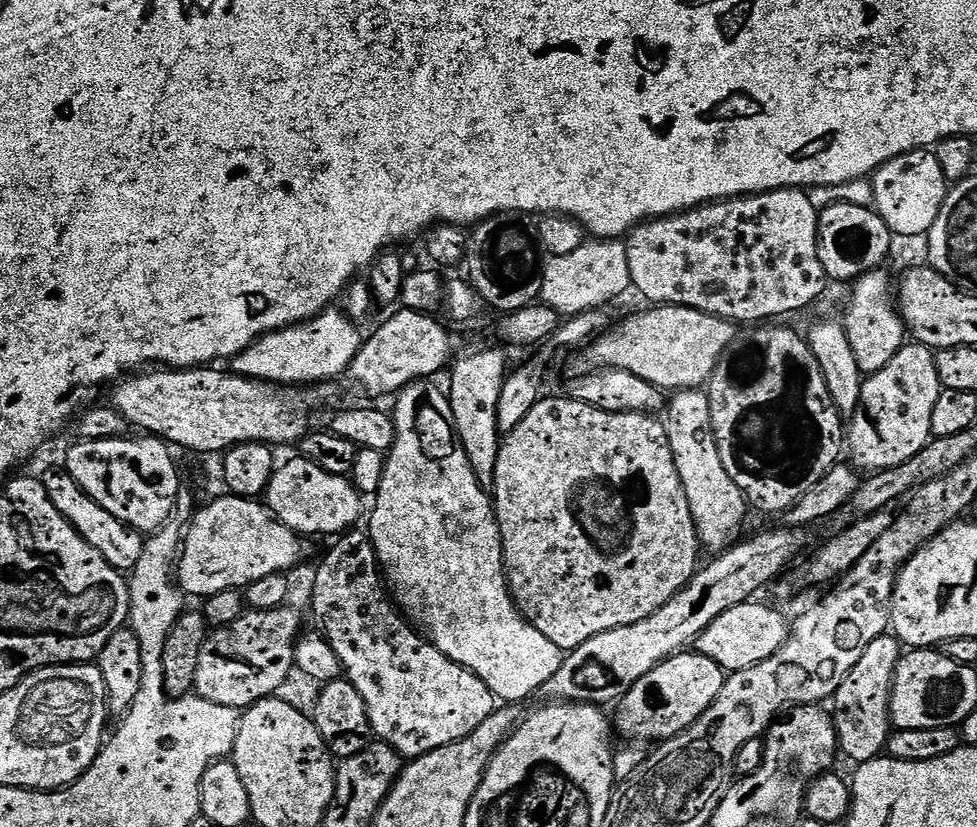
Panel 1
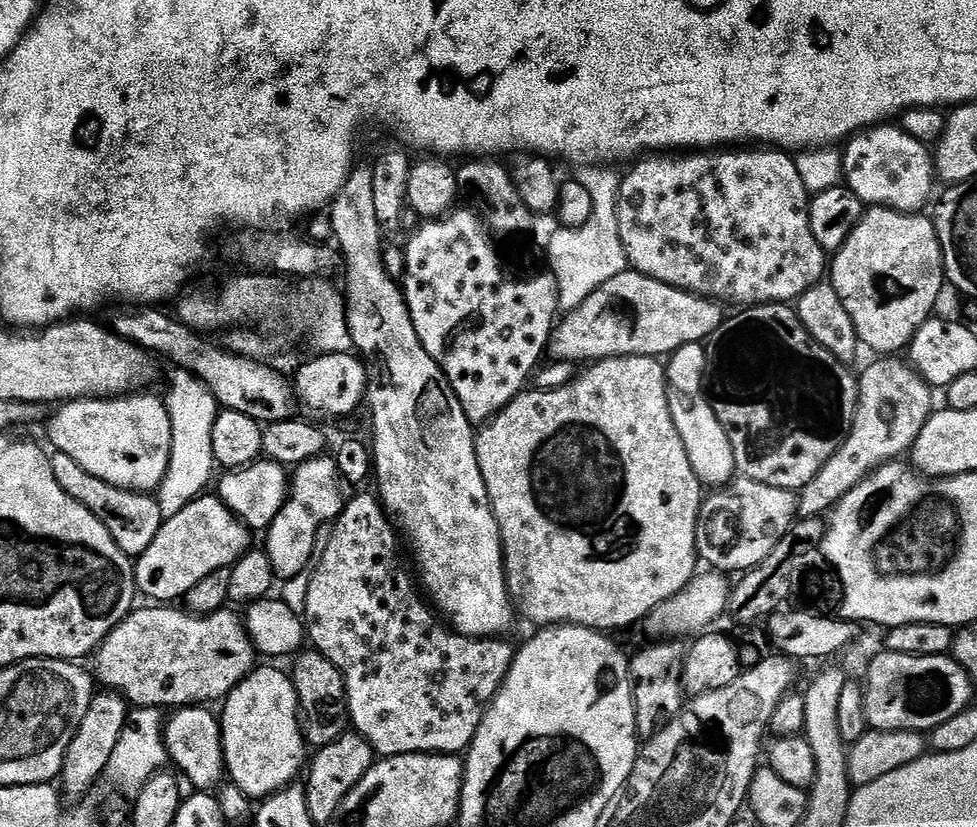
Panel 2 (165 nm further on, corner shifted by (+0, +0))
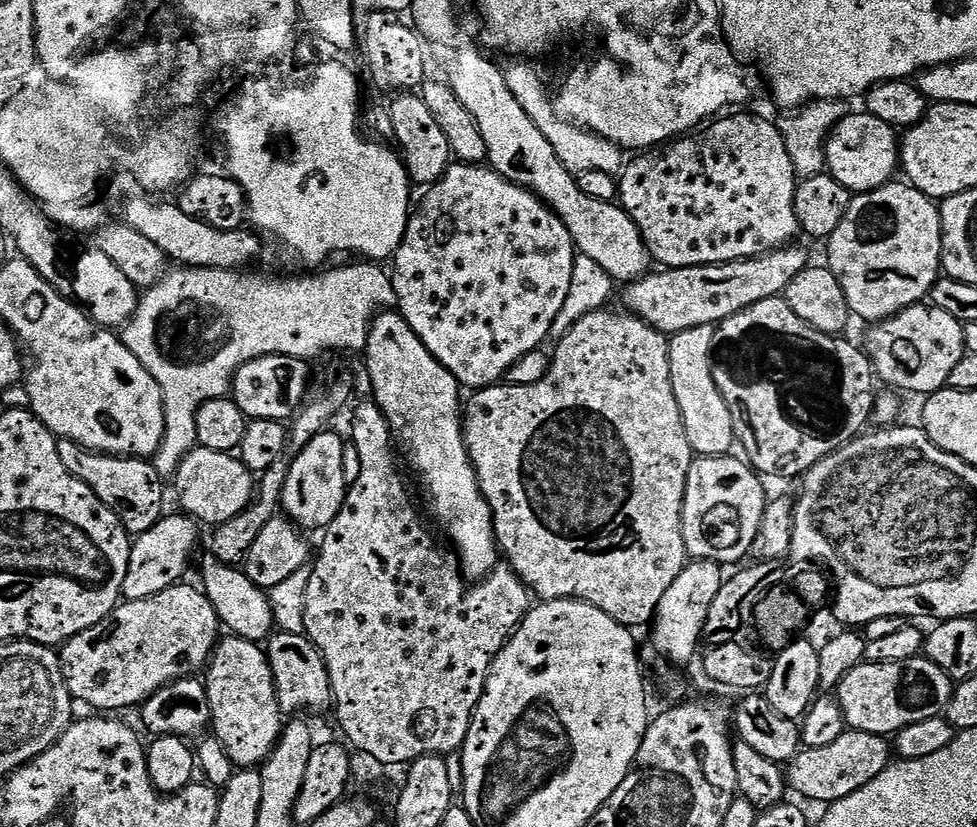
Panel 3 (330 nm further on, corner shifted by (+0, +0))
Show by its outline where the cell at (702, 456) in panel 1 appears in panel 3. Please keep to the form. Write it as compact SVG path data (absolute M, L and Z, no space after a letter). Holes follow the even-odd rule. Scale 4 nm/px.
M698 326L694 330L677 332L671 337L668 347L675 394L692 451L697 457L727 456L733 451L732 443L735 445L738 440L736 418L715 382L716 331L713 326Z

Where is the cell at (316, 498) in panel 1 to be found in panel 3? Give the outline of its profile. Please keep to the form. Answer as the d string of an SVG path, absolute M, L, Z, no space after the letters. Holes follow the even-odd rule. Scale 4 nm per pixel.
M199 446L180 462L174 479L183 506L181 509L199 523L206 522L211 526L219 526L240 515L256 494L254 474L244 461L231 453Z

